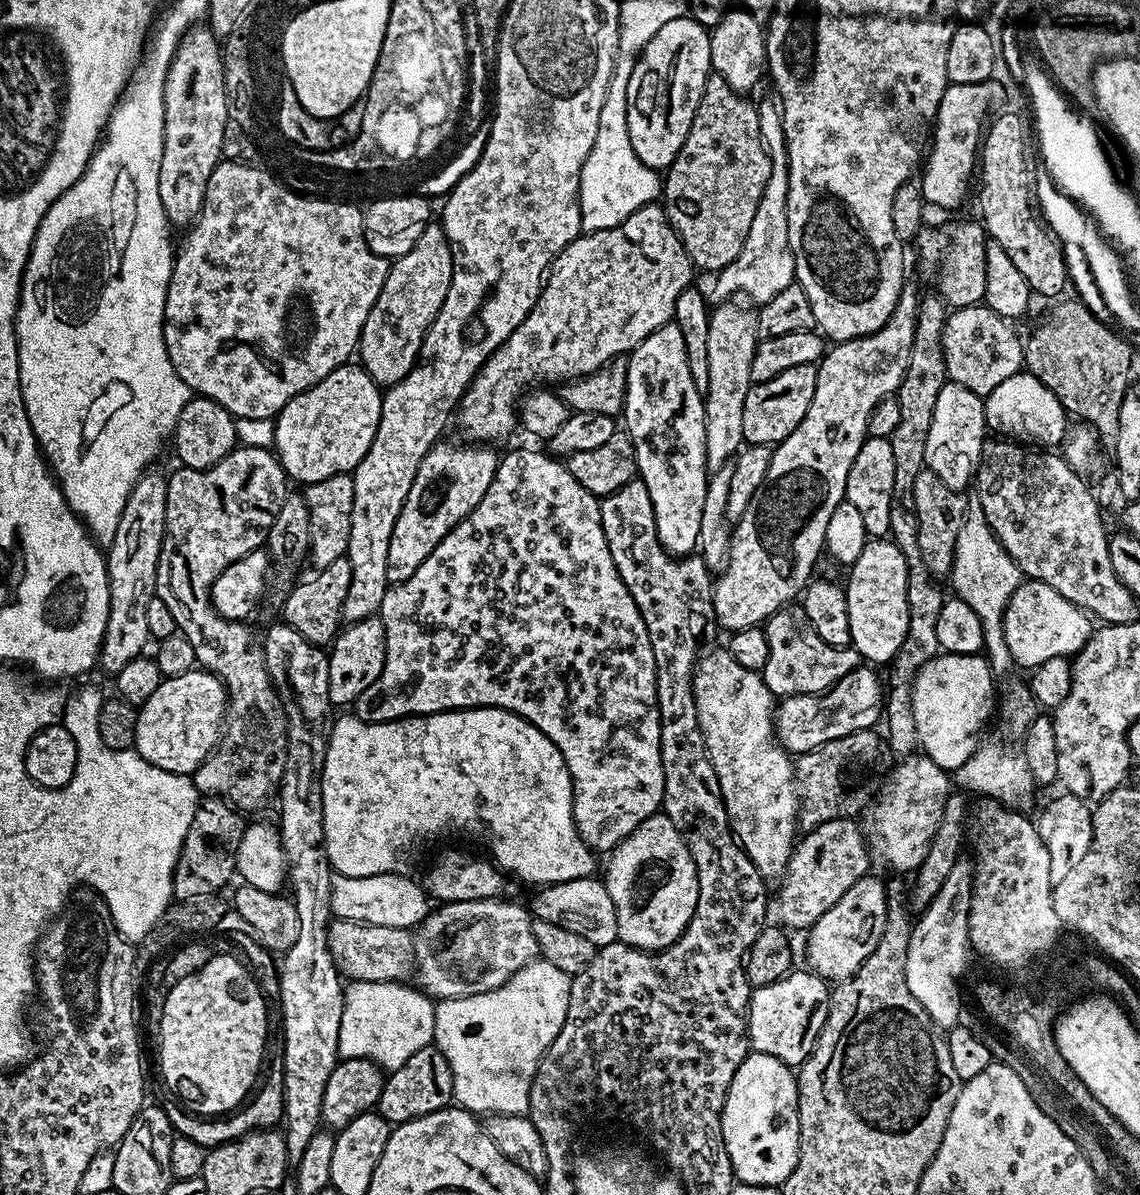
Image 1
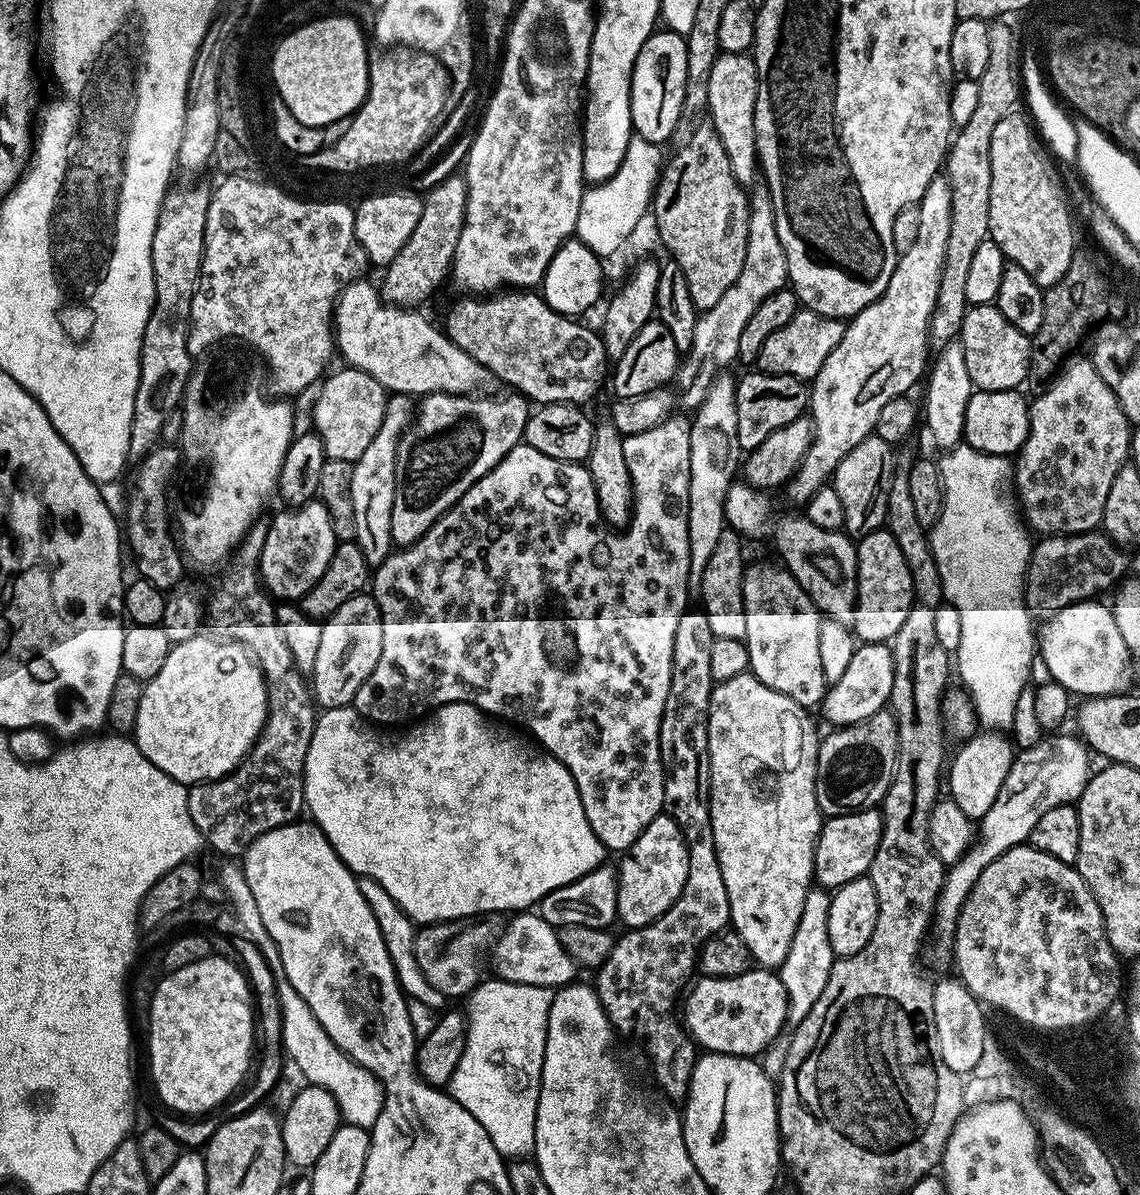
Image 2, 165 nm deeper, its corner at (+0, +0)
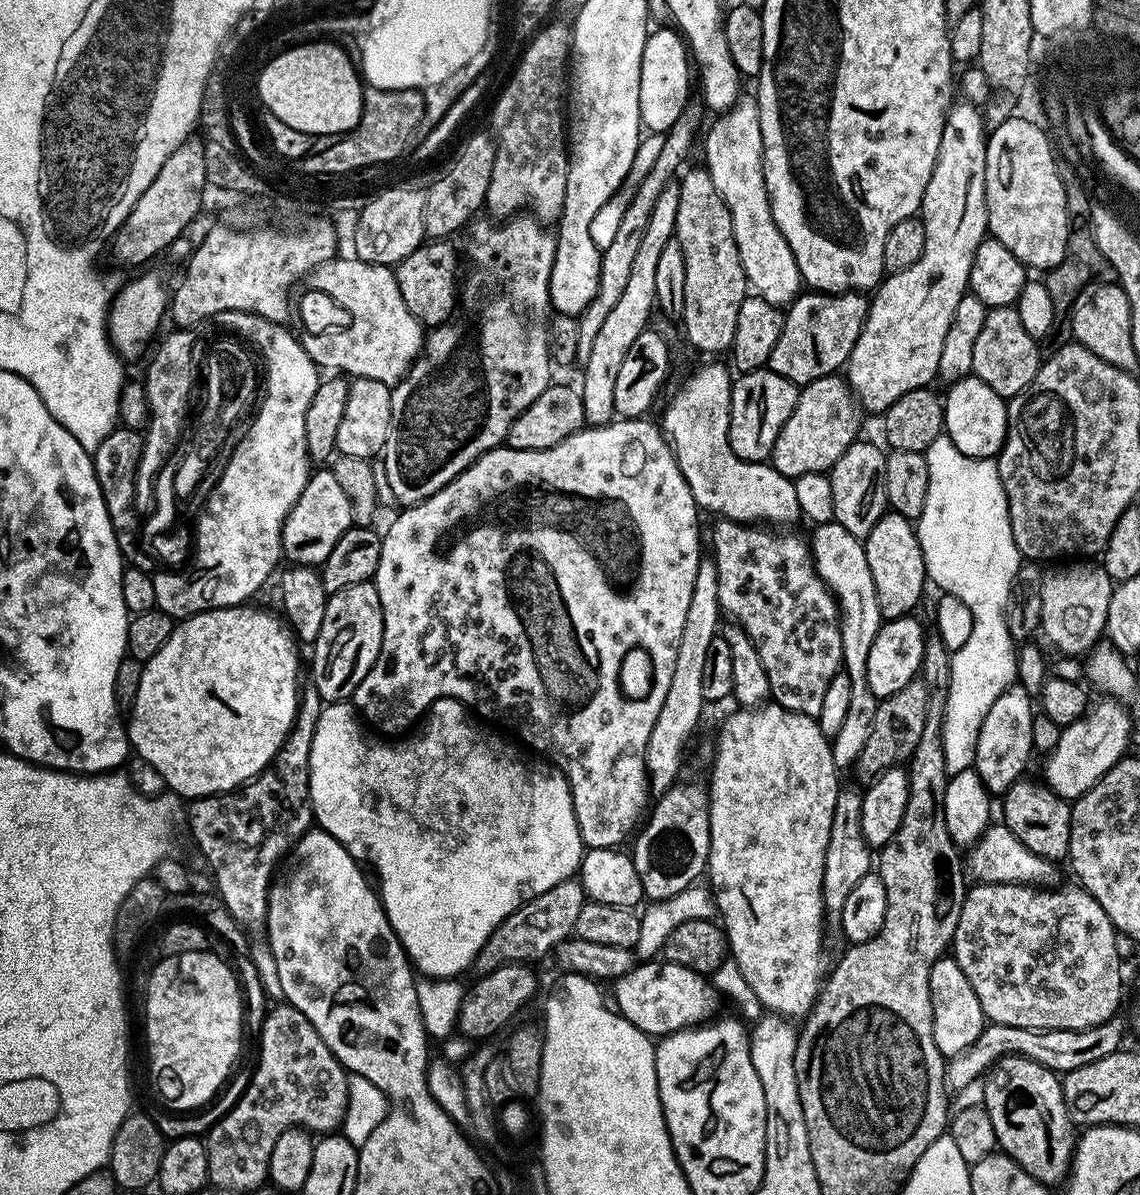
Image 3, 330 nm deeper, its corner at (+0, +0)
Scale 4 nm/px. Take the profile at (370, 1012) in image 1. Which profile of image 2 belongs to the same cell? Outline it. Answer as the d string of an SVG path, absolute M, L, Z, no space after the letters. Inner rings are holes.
M279 962L272 965L272 976L276 982L281 1011L281 1045L285 1055L290 1056L295 1066L302 1072L309 1085L326 1089L339 1106L341 1119L356 1125L356 1120L364 1120L364 1104L384 1105L384 1088L372 1072L358 1066L347 1055L341 1053L325 1028L321 1026L308 1003L294 990Z

